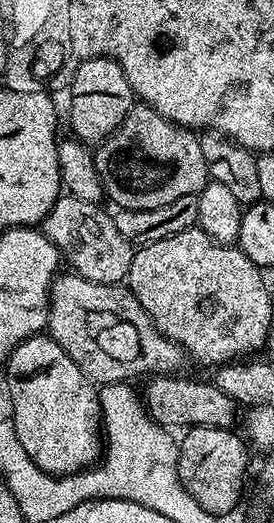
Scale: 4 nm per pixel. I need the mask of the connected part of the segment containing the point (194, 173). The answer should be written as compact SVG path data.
M135 104L129 109L123 124L119 124L119 128L93 150L93 159L105 189L105 198L123 210L159 208L159 204L171 204L171 200L179 200L179 196L198 195L211 180L203 160L200 137L188 126L177 126L170 118L164 118L144 104Z

